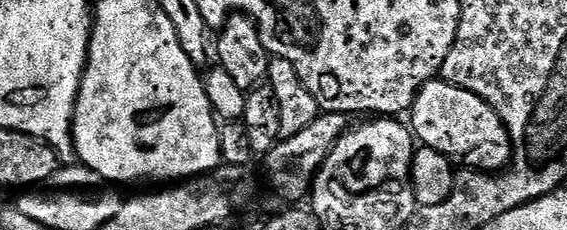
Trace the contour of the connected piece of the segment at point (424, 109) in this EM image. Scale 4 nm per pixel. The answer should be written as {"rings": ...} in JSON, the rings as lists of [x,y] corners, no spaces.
{"rings":[[[442,78],[427,80],[412,103],[411,116],[411,131],[423,147],[438,150],[453,162],[461,160],[464,168],[497,173],[513,163],[514,141],[508,127],[481,96],[470,90],[448,84]]]}

